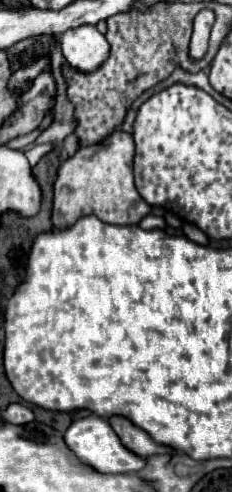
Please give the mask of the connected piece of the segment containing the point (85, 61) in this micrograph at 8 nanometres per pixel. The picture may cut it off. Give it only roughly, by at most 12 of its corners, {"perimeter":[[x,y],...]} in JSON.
{"perimeter":[[95,25],[61,35],[71,67],[95,71],[109,55],[107,39]]}

